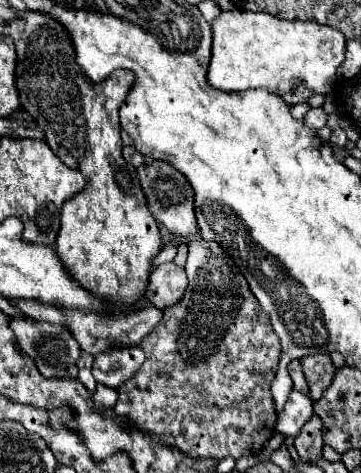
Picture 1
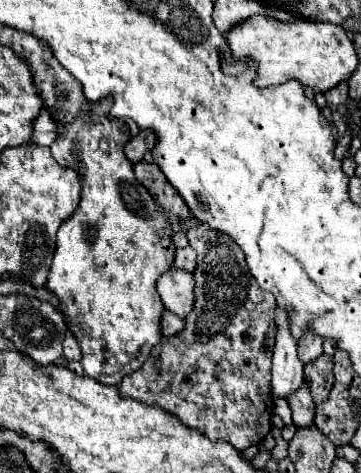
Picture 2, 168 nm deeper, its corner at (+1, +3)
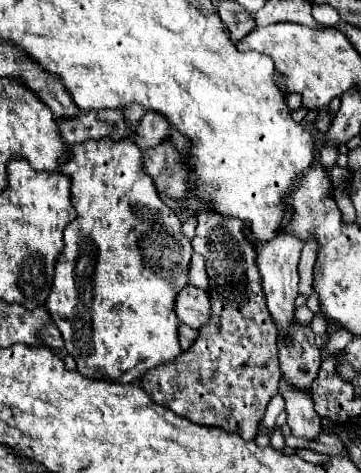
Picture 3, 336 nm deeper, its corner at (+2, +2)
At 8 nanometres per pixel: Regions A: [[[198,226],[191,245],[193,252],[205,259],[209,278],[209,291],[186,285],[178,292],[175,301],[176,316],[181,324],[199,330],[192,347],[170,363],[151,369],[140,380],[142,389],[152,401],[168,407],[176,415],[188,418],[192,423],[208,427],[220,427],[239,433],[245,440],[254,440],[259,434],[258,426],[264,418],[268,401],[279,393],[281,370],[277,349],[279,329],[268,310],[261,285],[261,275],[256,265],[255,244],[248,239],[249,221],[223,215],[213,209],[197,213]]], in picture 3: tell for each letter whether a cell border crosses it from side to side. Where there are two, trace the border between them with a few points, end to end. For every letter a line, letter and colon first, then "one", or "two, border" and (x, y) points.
A: two, border (209, 291), (211, 314), (207, 321), (198, 329)

